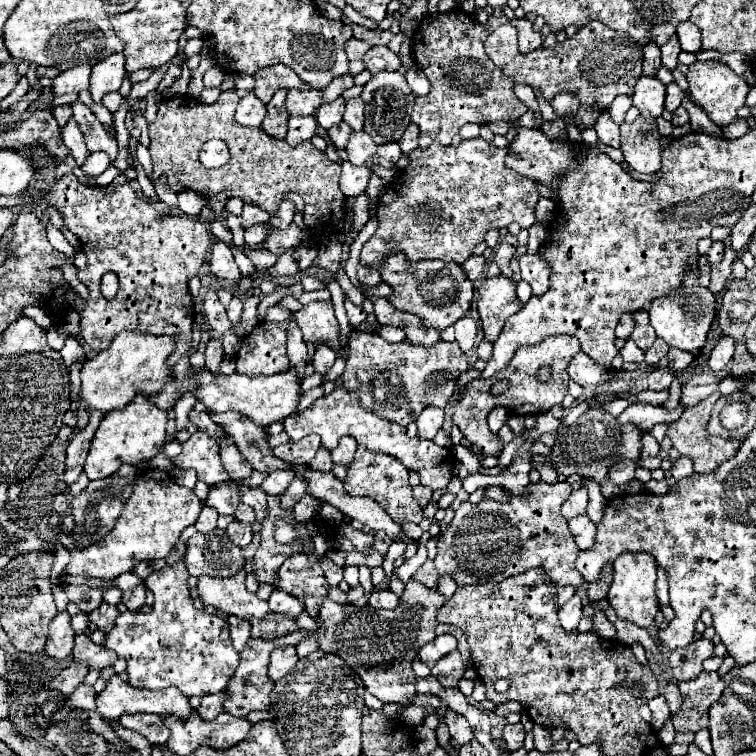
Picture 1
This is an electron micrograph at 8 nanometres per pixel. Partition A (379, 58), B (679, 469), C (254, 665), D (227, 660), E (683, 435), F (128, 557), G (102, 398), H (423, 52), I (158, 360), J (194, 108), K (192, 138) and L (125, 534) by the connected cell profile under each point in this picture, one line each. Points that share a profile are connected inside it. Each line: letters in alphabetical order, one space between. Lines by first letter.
A
B
C
D
E
F L
G I
H
J K

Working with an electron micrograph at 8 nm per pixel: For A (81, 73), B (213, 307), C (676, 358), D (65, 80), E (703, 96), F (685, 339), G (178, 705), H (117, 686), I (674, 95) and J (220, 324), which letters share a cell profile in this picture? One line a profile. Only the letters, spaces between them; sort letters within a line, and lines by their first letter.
A D
B J
C
E
F
G H
I

